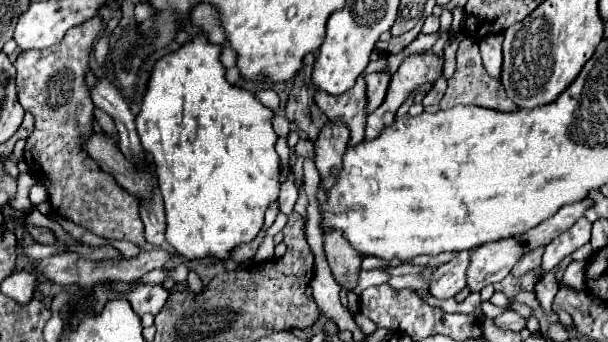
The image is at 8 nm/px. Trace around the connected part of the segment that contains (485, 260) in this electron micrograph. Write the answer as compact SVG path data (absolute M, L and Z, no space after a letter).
M520 236L478 246L468 268L468 288L480 292L484 286L500 282L528 252L530 250L524 250L524 246L520 246Z

